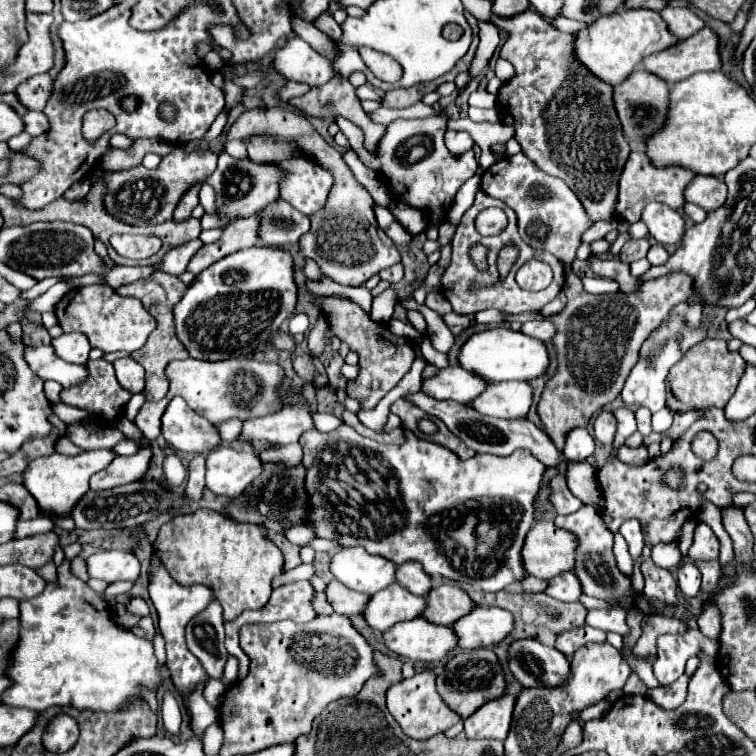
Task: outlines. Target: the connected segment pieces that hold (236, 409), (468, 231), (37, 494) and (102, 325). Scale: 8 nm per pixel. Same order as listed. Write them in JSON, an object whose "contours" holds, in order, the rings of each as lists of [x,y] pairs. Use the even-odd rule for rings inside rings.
{"contours":[[[[185,359],[185,361],[171,361],[167,365],[167,377],[171,381],[169,393],[151,405],[143,405],[141,411],[135,417],[135,425],[141,429],[141,433],[147,439],[157,439],[161,435],[161,415],[167,407],[167,403],[175,397],[181,395],[187,405],[209,419],[211,423],[219,425],[229,419],[255,419],[269,415],[273,411],[281,409],[281,399],[279,399],[279,387],[283,383],[285,371],[277,363],[267,363],[267,361],[255,361],[255,359],[227,359],[221,363],[205,363],[199,359]]],[[[477,191],[473,205],[465,211],[465,215],[463,215],[459,227],[457,227],[457,233],[455,233],[455,237],[453,237],[453,243],[451,243],[451,245],[453,245],[453,257],[451,257],[449,267],[447,267],[447,269],[443,271],[443,275],[441,275],[441,291],[443,291],[445,299],[451,303],[453,311],[459,313],[459,315],[471,315],[471,313],[479,313],[479,311],[491,309],[491,307],[495,307],[495,309],[499,309],[499,311],[503,311],[503,313],[511,313],[511,315],[525,313],[525,311],[535,311],[535,313],[539,313],[549,301],[553,301],[553,299],[559,295],[559,291],[561,291],[561,287],[563,287],[563,283],[565,283],[565,269],[563,269],[563,265],[561,265],[553,255],[547,255],[547,265],[553,269],[553,281],[551,281],[551,285],[549,285],[547,289],[543,289],[543,291],[537,291],[537,293],[535,293],[535,291],[519,289],[519,285],[515,283],[515,271],[517,271],[525,261],[529,261],[529,259],[535,257],[535,249],[531,249],[529,245],[525,245],[525,241],[519,237],[515,211],[511,211],[509,207],[503,209],[503,211],[507,213],[507,217],[509,217],[509,225],[507,225],[507,229],[501,231],[499,235],[495,235],[495,237],[481,237],[481,235],[475,231],[475,217],[477,217],[477,213],[483,211],[483,209],[487,209],[487,207],[493,207],[493,205],[497,205],[497,203],[499,203],[497,199],[485,195],[483,191]],[[509,241],[513,241],[513,243],[519,247],[519,259],[517,259],[515,267],[511,269],[511,273],[501,279],[501,277],[499,277],[499,271],[497,271],[497,265],[495,265],[495,259],[497,259],[499,249],[501,249],[505,243],[509,243]],[[477,243],[483,243],[483,245],[489,249],[489,251],[487,251],[487,269],[485,269],[485,271],[479,271],[479,269],[473,265],[473,261],[469,259],[469,247],[473,247],[473,245],[477,245]]],[[[99,449],[99,451],[85,451],[77,457],[69,457],[69,455],[61,455],[61,453],[53,453],[49,457],[41,457],[35,459],[33,463],[29,463],[23,471],[23,485],[29,489],[29,493],[37,499],[39,507],[45,511],[53,511],[57,515],[65,515],[71,513],[75,503],[81,499],[81,495],[85,495],[89,491],[89,479],[101,471],[103,467],[107,467],[113,461],[115,453],[109,449]]],[[[89,285],[89,287],[75,287],[57,303],[55,315],[59,319],[59,325],[65,333],[79,331],[87,335],[91,347],[97,347],[105,353],[125,351],[133,353],[141,349],[151,335],[151,331],[157,327],[157,321],[149,311],[141,305],[139,299],[117,295],[111,287],[101,285]]]]}

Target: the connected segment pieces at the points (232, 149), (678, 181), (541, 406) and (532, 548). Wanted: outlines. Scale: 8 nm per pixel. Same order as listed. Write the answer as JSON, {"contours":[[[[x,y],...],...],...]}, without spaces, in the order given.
{"contours":[[[[240,140],[226,141],[225,152],[235,159],[244,159],[245,157],[248,157],[247,148]]],[[[631,151],[625,169],[621,173],[621,181],[619,181],[619,201],[617,201],[617,217],[625,219],[629,223],[635,223],[641,219],[641,211],[645,207],[645,203],[651,201],[659,201],[669,205],[671,209],[681,209],[685,205],[685,197],[683,191],[689,185],[689,181],[693,179],[693,171],[685,169],[685,167],[653,167],[653,163],[649,163],[649,157],[645,155],[645,151]]],[[[569,271],[565,295],[567,307],[549,317],[557,325],[553,343],[557,347],[559,367],[547,381],[543,397],[537,403],[543,433],[555,443],[555,447],[559,447],[559,451],[563,451],[565,435],[571,429],[587,427],[589,419],[621,393],[633,363],[637,363],[641,343],[667,319],[671,307],[697,295],[697,291],[691,275],[673,271],[665,277],[645,281],[643,287],[631,295],[591,295],[583,291],[579,277]]],[[[539,521],[527,535],[523,547],[523,563],[529,575],[549,581],[575,567],[575,549],[579,539],[571,531],[551,521]]]]}

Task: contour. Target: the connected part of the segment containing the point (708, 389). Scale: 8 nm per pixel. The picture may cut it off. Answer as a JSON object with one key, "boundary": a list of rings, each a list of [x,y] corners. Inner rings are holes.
{"boundary":[[[705,339],[693,345],[681,359],[669,369],[666,383],[666,406],[671,411],[693,411],[701,407],[719,407],[723,409],[725,403],[737,389],[741,375],[745,373],[745,361],[739,351],[729,351],[725,339]]]}

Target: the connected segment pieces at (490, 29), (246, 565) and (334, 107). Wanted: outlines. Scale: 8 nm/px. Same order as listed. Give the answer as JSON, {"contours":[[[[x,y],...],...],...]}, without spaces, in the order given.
{"contours":[[[[479,21],[479,39],[481,41],[479,41],[477,55],[475,55],[475,59],[469,67],[469,73],[473,73],[471,77],[477,77],[485,69],[485,65],[491,59],[495,47],[499,45],[499,41],[501,41],[499,27],[495,23],[489,23],[489,21]]],[[[195,509],[193,513],[179,515],[173,521],[165,523],[159,529],[157,539],[153,541],[153,555],[161,561],[161,565],[167,569],[167,573],[181,585],[193,585],[201,583],[215,591],[215,597],[219,599],[223,607],[223,619],[231,621],[237,615],[241,615],[247,609],[261,609],[271,597],[271,583],[275,577],[283,575],[283,553],[279,547],[269,541],[261,527],[249,525],[249,523],[235,523],[227,517],[223,517],[217,511],[211,509]]],[[[331,79],[329,83],[313,87],[309,93],[305,93],[303,97],[295,97],[289,103],[297,105],[299,109],[303,109],[307,115],[313,117],[335,119],[335,115],[343,115],[345,119],[351,119],[355,125],[363,129],[369,151],[377,149],[377,143],[385,133],[383,125],[369,121],[369,117],[361,107],[359,97],[355,95],[355,87],[349,83],[349,79]]]]}

